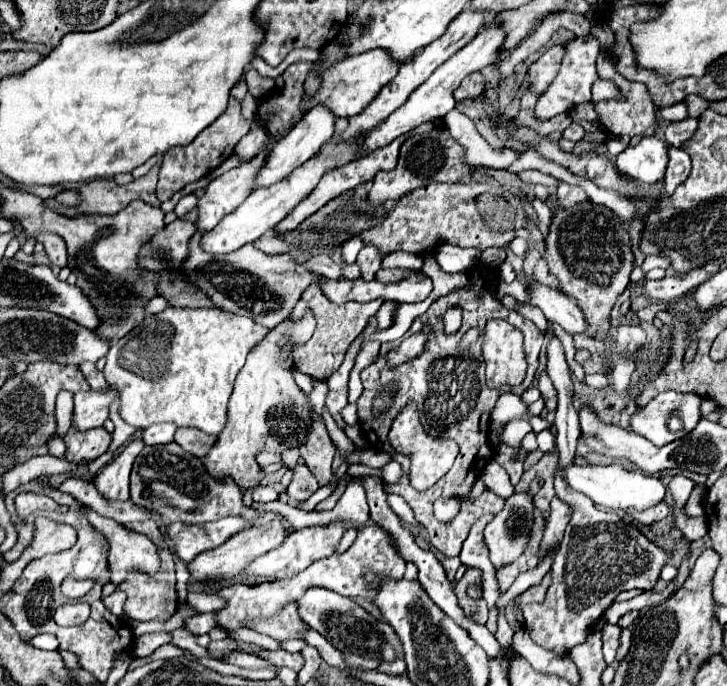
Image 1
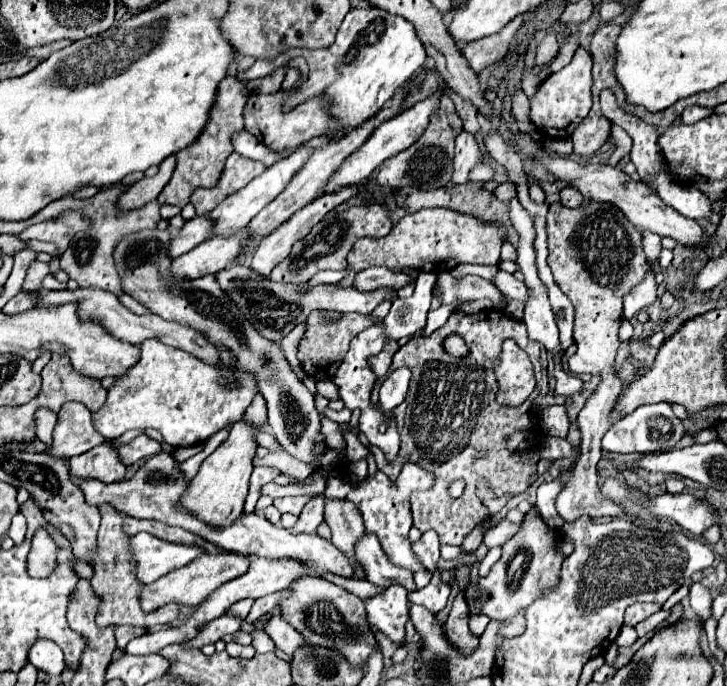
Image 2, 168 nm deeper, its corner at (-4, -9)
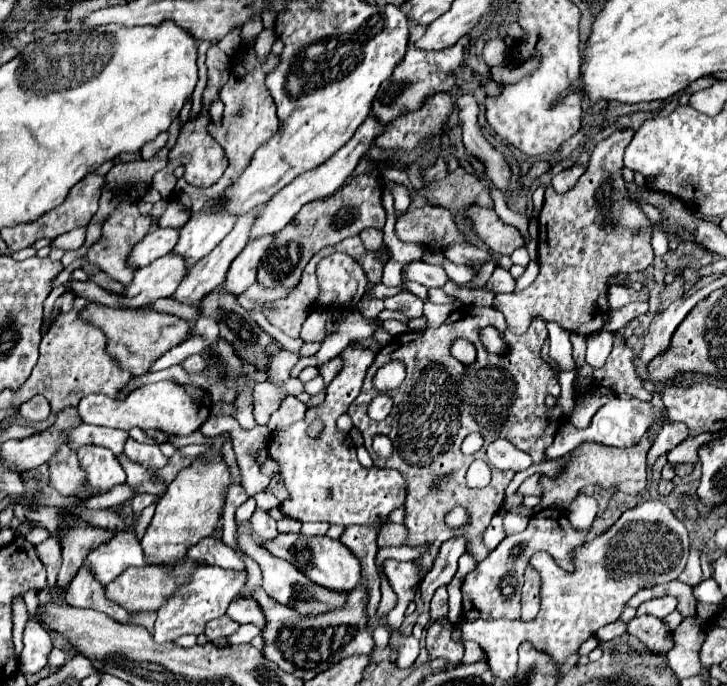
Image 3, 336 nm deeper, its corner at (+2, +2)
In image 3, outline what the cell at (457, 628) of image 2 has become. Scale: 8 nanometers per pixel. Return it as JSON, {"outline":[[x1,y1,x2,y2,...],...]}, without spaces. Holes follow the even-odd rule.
{"outline":[[439,620,439,624,431,624,427,628,427,638,425,638,425,648,429,652,429,658,443,658,445,670,461,666,463,660,463,646,461,642,455,642,451,638,453,624,449,620]]}

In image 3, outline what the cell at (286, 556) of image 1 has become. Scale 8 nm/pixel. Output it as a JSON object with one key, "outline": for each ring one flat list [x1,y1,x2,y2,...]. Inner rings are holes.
{"outline":[[199,564,199,568,193,570,191,580,183,586,179,586,157,611,155,620,155,640,157,642,169,642,183,634,203,634,203,628,209,620,219,618,225,614,229,602,241,592,245,586,247,574,245,572,231,572,219,566,205,566]]}

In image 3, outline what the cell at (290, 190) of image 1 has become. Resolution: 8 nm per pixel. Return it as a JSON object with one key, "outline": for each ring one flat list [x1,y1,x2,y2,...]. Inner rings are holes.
{"outline":[[171,252,147,268,135,270,131,284,121,292,121,296,127,298,123,302,125,308,141,308,159,298,173,296,185,274,187,268,183,268,183,262,177,260,177,256,171,256]]}

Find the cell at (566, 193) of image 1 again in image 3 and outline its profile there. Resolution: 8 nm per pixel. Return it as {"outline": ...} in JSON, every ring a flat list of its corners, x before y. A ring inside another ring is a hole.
{"outline":[[575,164,575,166,571,166,571,168,563,170,563,172,559,172,559,174,553,178,551,186,555,188,555,192,563,194,563,192,571,190,571,188,577,184,577,180,583,176,583,172,585,172,585,166]]}

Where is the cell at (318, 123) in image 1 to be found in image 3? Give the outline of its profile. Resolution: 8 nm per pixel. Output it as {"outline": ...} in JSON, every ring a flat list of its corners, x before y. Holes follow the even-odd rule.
{"outline":[[203,212,203,216,195,214,183,228,181,236,173,248,173,254,181,256,191,268,201,258,205,258,235,226,235,218,219,216,219,212]]}

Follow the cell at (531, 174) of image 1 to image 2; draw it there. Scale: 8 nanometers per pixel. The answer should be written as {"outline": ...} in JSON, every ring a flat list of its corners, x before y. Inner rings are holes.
{"outline":[[505,182,501,183,494,190,494,195,503,202,508,202,517,195,516,187,514,184]]}

